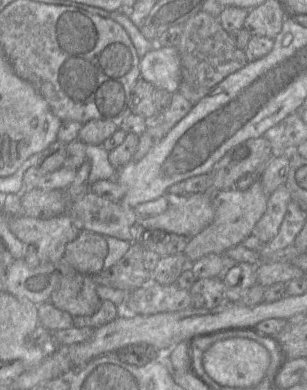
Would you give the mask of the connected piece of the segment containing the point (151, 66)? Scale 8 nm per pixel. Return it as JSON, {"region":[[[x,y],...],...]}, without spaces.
{"region":[[[156,46],[147,52],[140,59],[140,78],[151,83],[156,89],[164,89],[170,94],[177,92],[181,80],[181,64],[177,48]]]}

